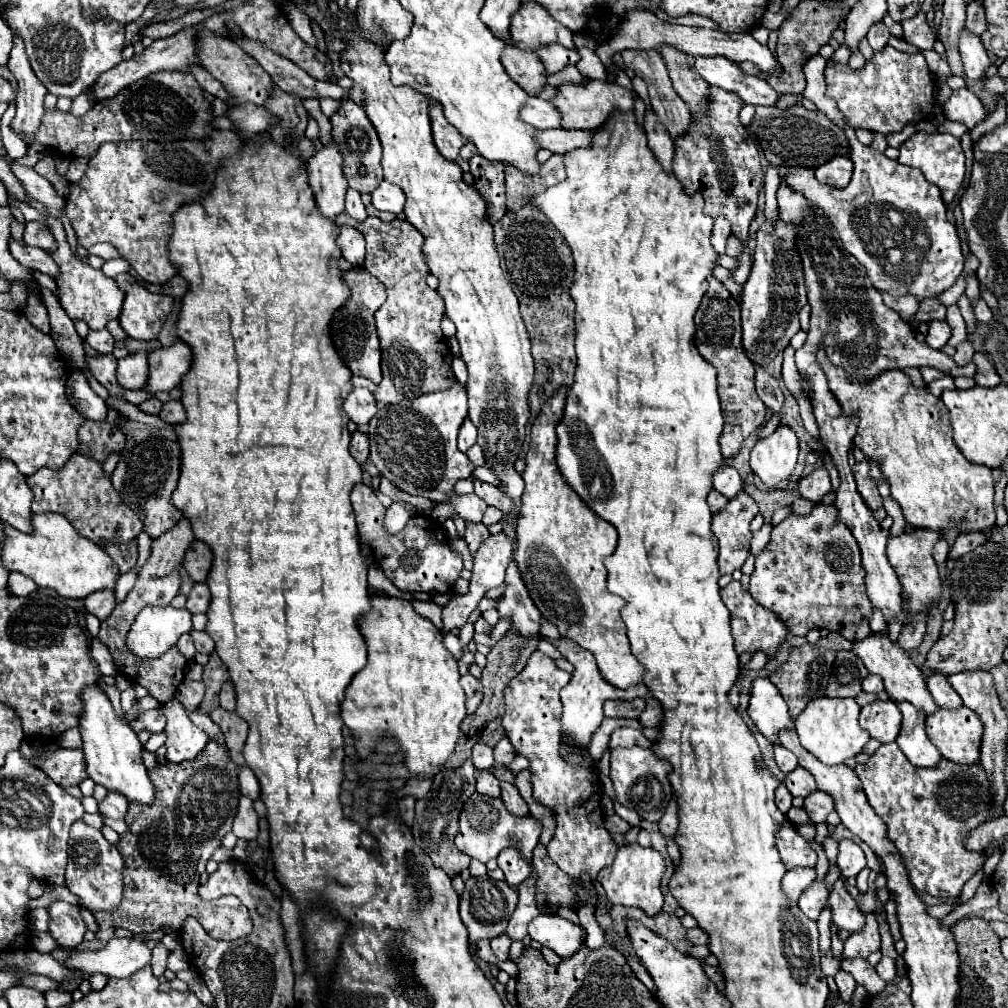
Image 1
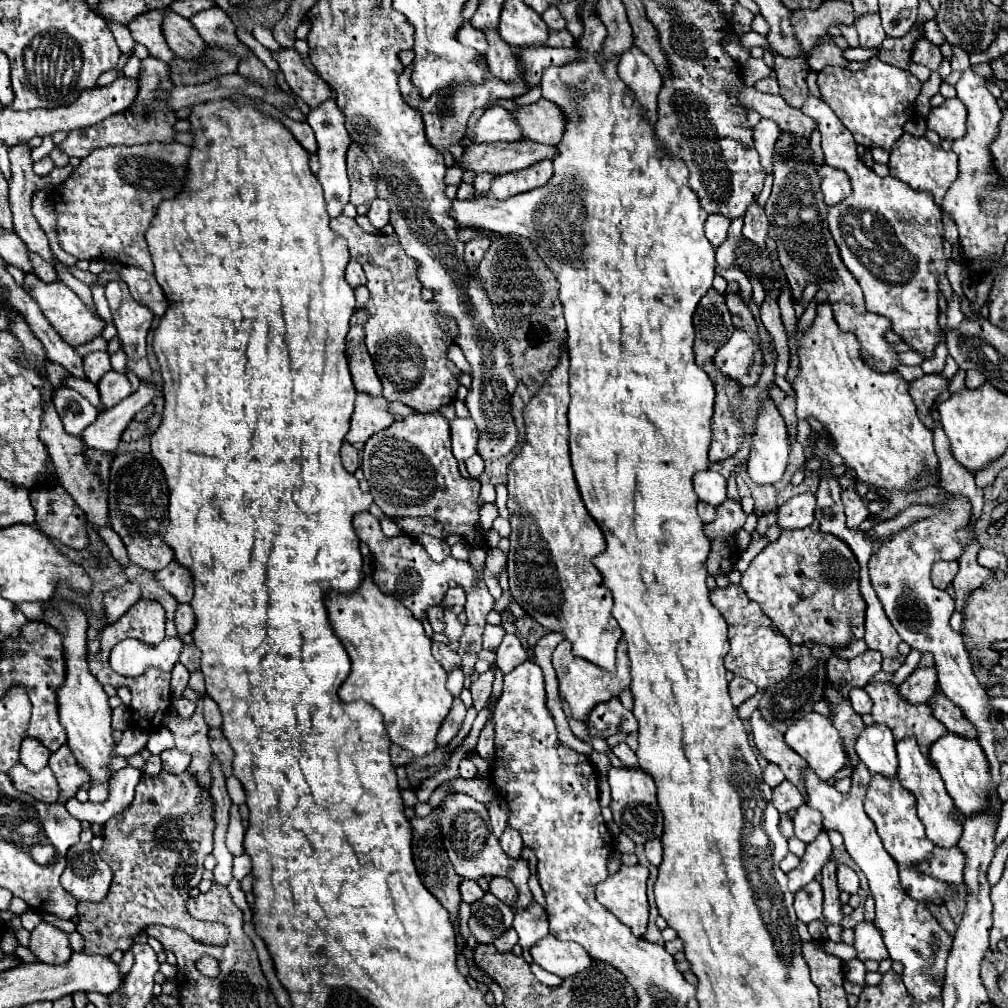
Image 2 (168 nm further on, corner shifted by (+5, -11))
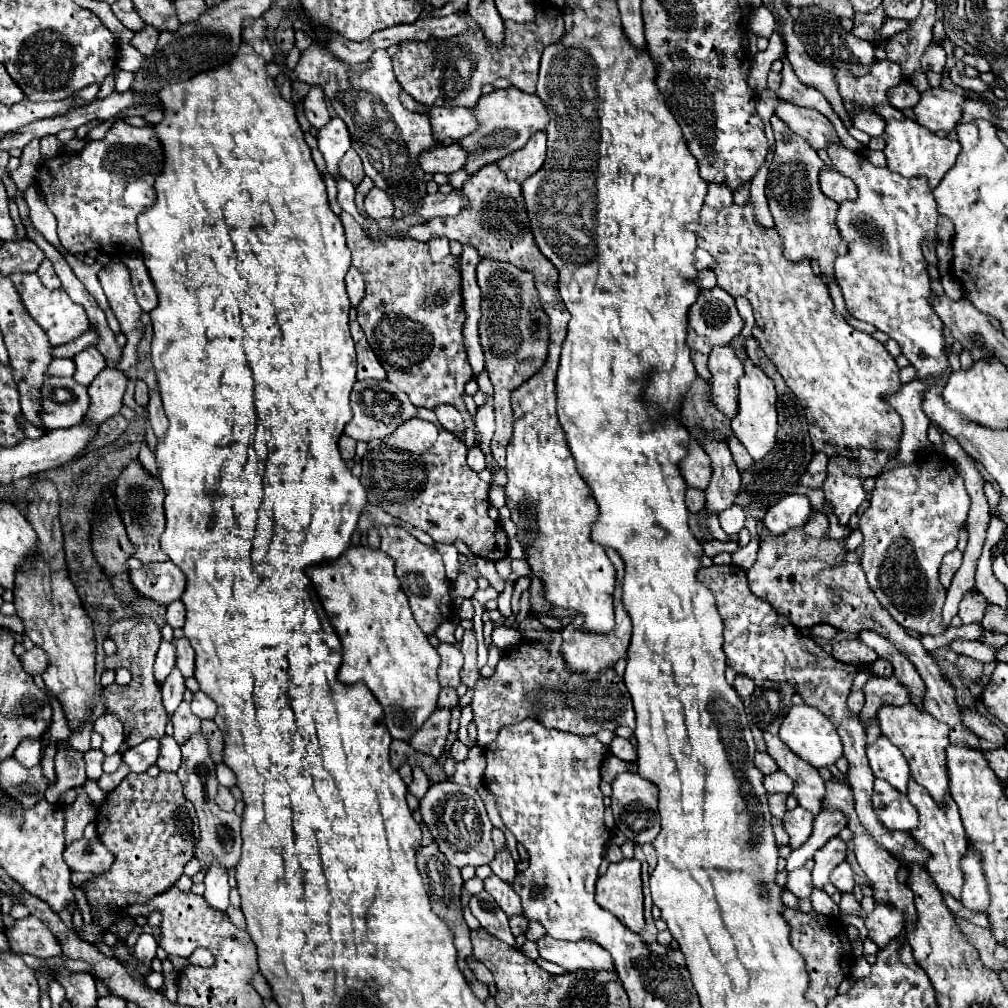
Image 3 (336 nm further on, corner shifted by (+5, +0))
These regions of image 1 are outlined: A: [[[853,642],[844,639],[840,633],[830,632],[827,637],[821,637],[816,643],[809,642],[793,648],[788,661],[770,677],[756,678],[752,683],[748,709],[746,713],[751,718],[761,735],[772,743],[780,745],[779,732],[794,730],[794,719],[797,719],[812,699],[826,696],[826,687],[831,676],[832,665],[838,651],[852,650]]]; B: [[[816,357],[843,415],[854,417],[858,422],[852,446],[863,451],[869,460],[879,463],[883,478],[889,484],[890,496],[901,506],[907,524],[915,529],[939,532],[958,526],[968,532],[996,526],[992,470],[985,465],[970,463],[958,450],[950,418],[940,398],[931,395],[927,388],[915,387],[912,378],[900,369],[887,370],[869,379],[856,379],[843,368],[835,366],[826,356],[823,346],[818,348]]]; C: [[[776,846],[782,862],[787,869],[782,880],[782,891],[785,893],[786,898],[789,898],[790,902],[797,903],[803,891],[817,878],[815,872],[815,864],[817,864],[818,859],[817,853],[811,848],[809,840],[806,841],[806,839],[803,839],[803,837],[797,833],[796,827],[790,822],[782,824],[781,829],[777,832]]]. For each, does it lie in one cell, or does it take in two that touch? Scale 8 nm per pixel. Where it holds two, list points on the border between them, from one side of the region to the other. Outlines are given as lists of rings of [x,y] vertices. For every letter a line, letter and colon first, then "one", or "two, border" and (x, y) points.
A: two, border (768, 677), (784, 700), (788, 714), (793, 719)
B: one
C: two, border (814, 868), (811, 866), (794, 866), (787, 870)

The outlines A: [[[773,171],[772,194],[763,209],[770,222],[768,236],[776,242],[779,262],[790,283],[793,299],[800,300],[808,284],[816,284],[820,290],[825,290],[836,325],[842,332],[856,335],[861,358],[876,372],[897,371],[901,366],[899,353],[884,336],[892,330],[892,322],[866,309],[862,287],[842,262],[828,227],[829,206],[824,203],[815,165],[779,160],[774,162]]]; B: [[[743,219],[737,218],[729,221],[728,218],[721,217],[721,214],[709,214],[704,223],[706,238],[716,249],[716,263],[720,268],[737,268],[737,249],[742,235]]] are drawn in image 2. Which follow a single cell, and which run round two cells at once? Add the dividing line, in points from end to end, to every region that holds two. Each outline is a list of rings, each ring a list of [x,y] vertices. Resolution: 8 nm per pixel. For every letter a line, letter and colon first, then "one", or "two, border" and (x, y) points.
A: one
B: two, border (731, 221), (724, 241), (716, 249)

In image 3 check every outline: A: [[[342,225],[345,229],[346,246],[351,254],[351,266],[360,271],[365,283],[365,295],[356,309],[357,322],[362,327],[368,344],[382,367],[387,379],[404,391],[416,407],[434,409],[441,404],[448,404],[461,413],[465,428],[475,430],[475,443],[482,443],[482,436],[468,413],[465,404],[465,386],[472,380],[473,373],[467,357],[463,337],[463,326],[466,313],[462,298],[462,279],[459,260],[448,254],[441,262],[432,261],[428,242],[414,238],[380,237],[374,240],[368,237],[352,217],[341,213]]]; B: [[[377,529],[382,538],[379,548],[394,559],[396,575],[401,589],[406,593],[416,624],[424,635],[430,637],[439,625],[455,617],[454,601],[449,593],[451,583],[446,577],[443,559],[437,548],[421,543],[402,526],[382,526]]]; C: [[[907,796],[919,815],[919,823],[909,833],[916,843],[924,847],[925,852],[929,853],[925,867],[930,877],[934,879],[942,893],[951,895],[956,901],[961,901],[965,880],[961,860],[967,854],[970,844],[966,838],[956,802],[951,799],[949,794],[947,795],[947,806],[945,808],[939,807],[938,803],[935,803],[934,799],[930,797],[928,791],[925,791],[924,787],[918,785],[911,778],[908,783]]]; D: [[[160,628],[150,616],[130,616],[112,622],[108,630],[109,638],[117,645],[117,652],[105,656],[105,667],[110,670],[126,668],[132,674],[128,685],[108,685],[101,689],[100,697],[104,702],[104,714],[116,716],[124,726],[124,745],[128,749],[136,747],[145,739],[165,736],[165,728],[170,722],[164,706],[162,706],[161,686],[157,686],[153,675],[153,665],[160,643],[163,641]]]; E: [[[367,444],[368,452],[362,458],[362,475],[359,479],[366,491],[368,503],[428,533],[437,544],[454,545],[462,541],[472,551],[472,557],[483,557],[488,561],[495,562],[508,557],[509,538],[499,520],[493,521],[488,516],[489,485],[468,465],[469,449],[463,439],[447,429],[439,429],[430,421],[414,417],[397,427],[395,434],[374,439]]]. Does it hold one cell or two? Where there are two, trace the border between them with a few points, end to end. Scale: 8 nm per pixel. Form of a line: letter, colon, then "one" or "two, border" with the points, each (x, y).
A: one
B: one
C: one
D: one
E: one

